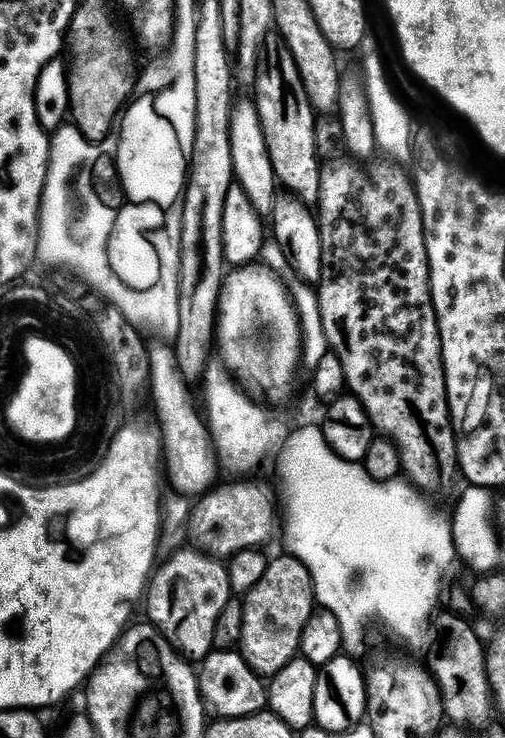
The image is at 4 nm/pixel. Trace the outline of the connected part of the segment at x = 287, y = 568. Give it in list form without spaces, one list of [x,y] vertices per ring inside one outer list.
[[[291,554],[283,555],[269,563],[262,582],[258,582],[258,586],[254,586],[254,590],[250,590],[242,600],[244,629],[238,648],[244,661],[260,678],[277,676],[290,661],[301,655],[300,643],[317,607],[308,567]]]

